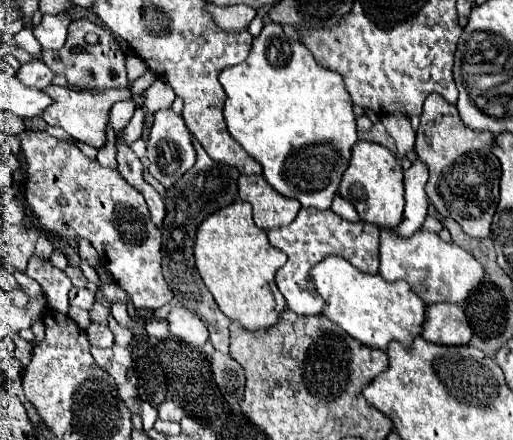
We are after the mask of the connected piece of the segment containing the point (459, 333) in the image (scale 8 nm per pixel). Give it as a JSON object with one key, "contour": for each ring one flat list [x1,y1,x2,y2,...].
{"contour":[[451,303,427,305,423,339,439,345,467,345,471,335,473,331,459,305,451,305]]}

